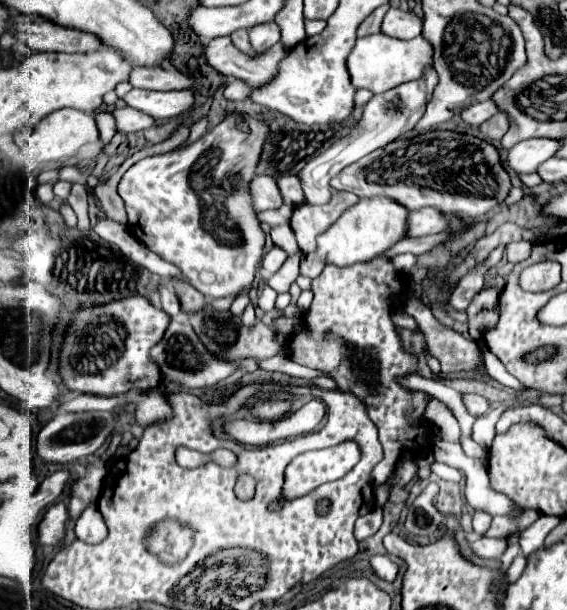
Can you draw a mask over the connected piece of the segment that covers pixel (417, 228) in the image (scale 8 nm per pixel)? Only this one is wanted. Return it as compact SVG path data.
M421 208L421 210L415 210L409 214L405 238L419 238L419 236L437 234L437 232L443 232L447 226L449 226L449 222L439 210Z

